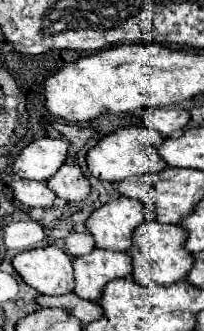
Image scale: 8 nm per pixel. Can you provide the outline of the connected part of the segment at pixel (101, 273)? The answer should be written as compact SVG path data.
M95 249L89 255L75 257L75 293L87 301L99 301L103 289L113 279L123 279L133 273L129 253Z

